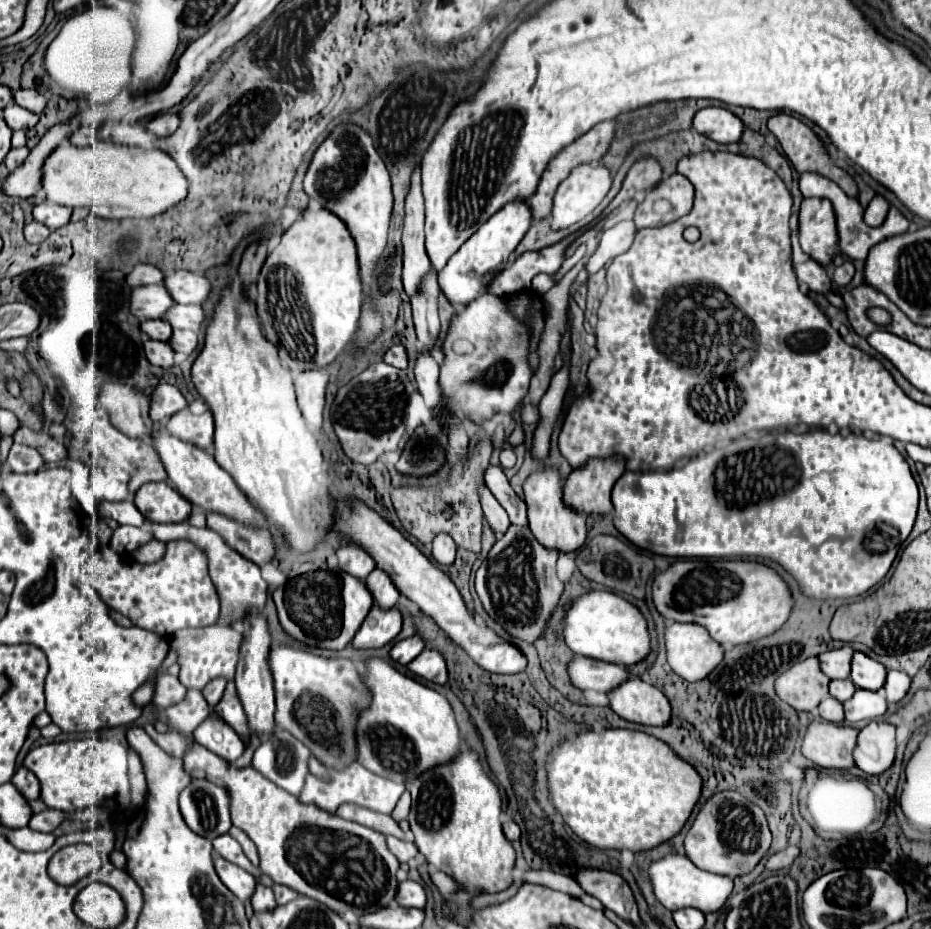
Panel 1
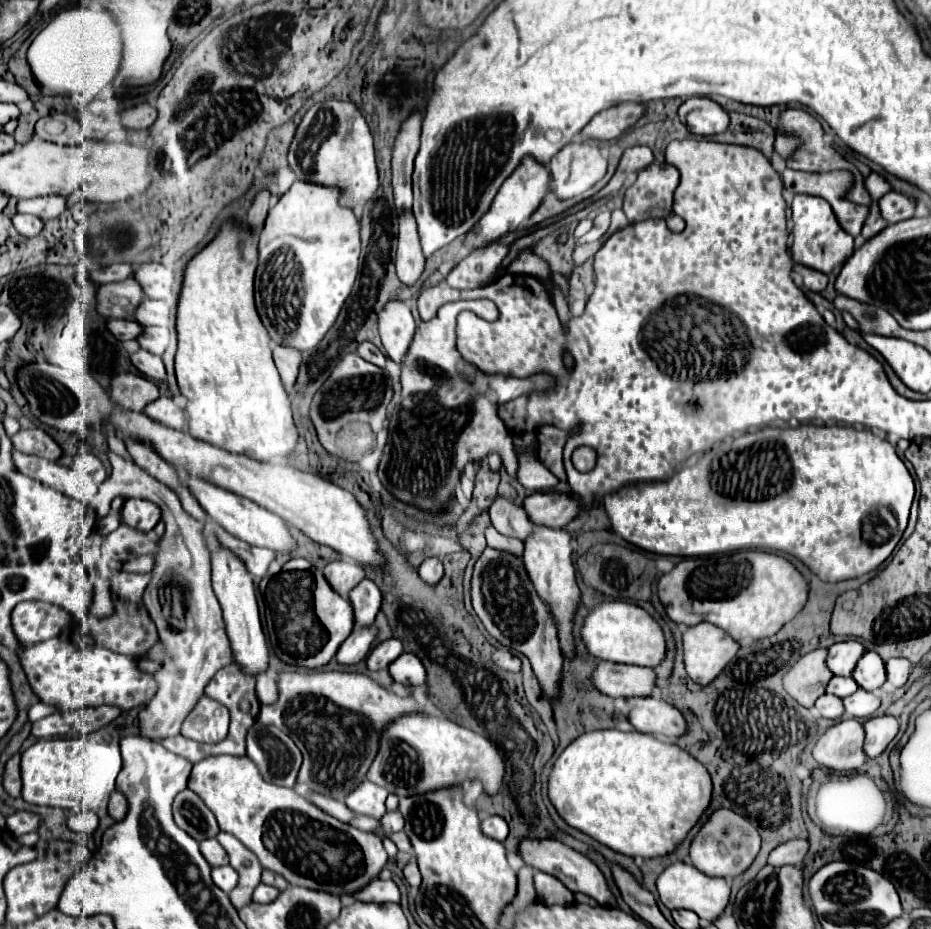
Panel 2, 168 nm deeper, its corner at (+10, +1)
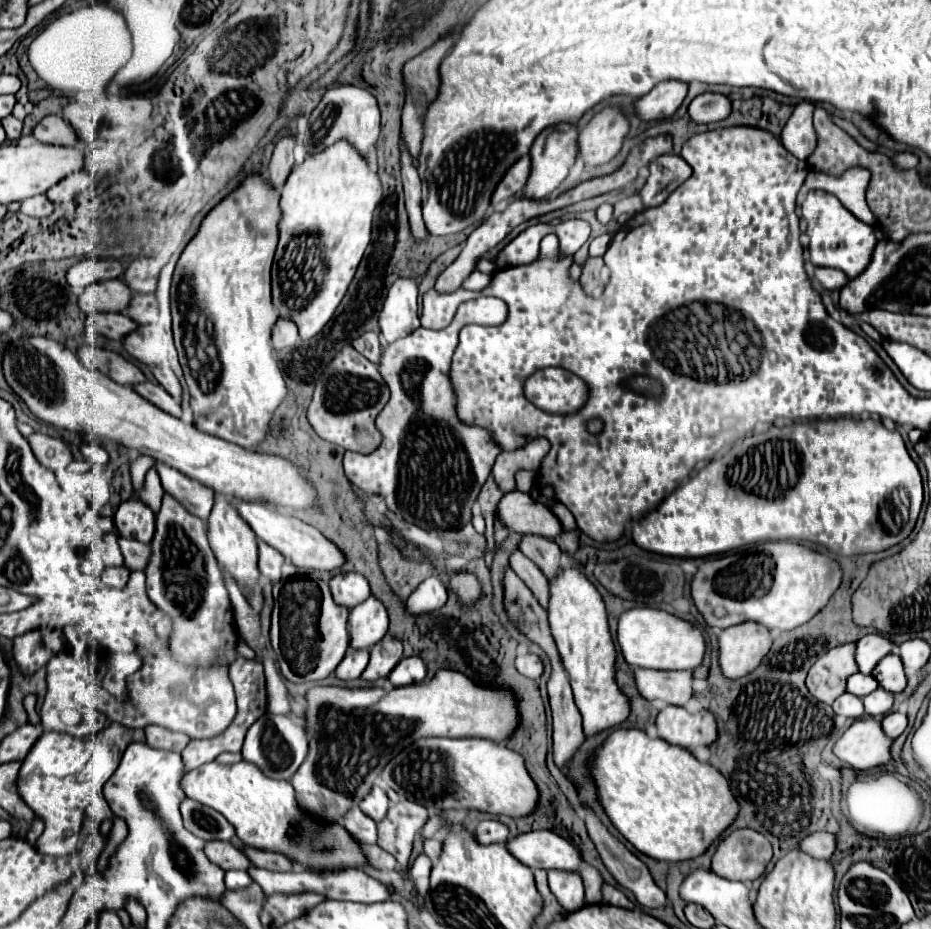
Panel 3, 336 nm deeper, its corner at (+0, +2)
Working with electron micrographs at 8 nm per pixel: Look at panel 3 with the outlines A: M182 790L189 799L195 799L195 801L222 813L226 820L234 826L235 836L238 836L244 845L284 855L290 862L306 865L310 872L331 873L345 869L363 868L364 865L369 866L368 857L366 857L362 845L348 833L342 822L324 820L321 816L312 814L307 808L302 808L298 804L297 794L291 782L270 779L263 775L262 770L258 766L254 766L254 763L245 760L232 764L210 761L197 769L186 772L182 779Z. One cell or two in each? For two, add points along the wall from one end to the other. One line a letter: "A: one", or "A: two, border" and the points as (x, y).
A: one

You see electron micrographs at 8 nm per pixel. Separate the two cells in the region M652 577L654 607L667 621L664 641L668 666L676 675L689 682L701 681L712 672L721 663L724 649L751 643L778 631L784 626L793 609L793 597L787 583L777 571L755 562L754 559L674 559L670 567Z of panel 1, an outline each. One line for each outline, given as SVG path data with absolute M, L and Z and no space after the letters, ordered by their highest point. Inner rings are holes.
M694 558L672 560L670 567L652 575L652 601L658 613L669 622L692 623L707 629L710 638L724 649L751 643L778 631L788 620L793 609L793 597L787 583L777 571L754 559L730 560Z
M666 623L664 641L666 647L666 659L668 666L685 681L701 681L712 672L723 658L724 647L710 638L707 629L692 623Z

